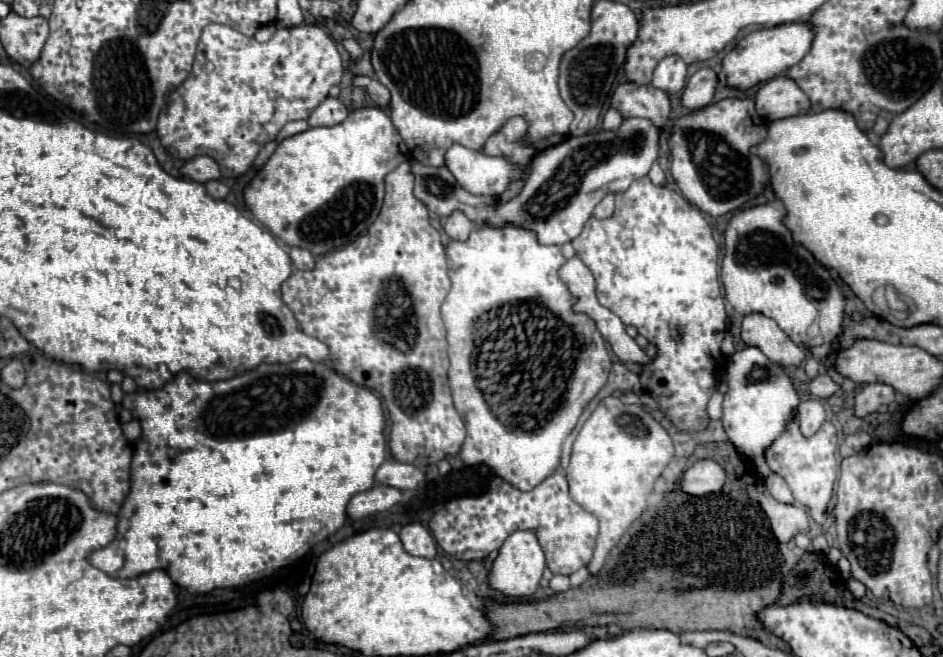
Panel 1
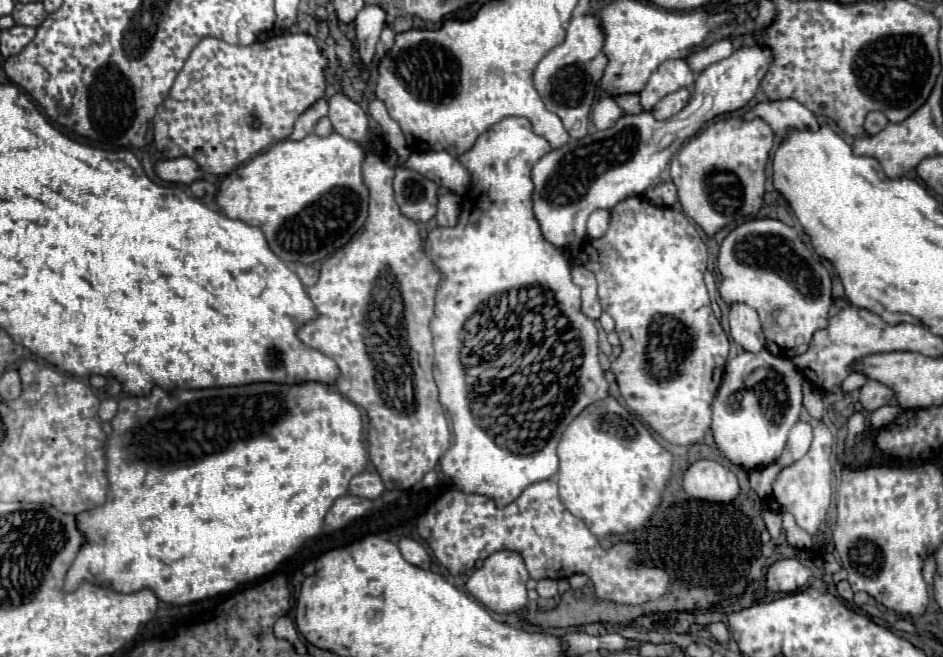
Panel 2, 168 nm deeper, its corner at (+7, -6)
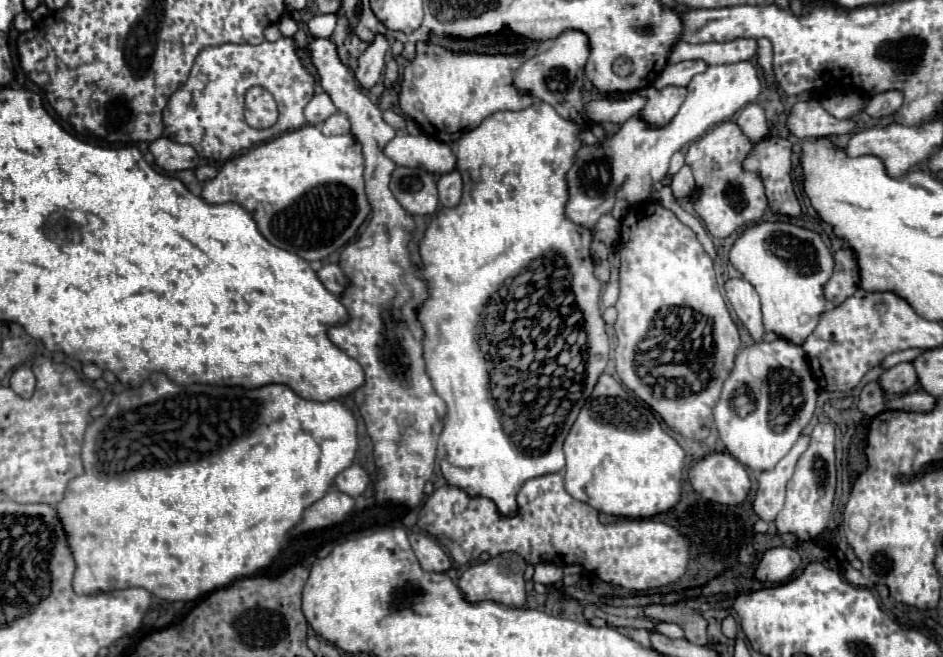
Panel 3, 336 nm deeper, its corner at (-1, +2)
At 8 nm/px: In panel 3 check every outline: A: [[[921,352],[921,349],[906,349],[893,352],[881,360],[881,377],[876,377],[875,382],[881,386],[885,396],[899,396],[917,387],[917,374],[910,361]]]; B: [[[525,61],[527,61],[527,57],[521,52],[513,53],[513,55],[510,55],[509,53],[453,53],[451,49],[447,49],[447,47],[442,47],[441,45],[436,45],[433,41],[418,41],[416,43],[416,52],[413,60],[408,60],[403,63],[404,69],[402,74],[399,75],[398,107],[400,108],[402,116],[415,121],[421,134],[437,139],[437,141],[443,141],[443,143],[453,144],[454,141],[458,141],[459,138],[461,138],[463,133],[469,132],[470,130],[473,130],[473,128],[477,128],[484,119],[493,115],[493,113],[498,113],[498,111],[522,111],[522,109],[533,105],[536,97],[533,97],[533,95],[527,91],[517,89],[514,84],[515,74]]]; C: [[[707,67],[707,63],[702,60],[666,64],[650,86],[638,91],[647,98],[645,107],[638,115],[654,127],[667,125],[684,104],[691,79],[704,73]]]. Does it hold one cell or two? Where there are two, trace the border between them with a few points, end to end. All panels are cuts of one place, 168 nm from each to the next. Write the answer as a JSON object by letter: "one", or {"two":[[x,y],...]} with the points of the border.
{"A":{"two":[[909,362],[898,362],[881,370]]},"B":"one","C":{"two":[[650,86],[657,89],[668,85],[684,85],[686,87]]}}

